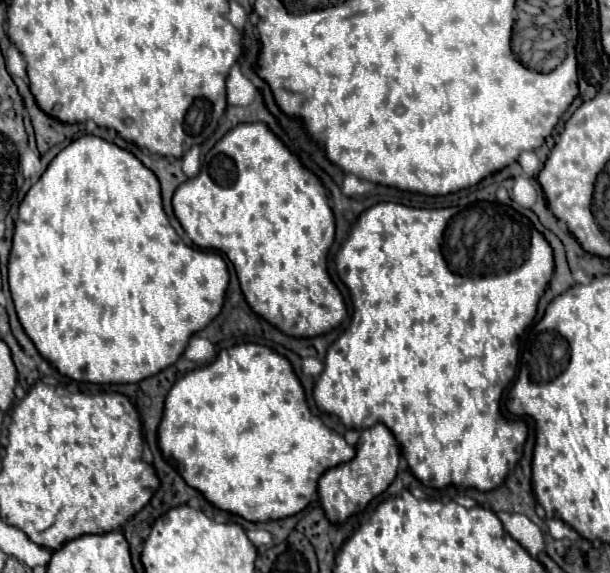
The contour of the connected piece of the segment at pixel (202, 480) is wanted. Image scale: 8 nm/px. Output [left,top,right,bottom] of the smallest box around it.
[158,342,356,522]

